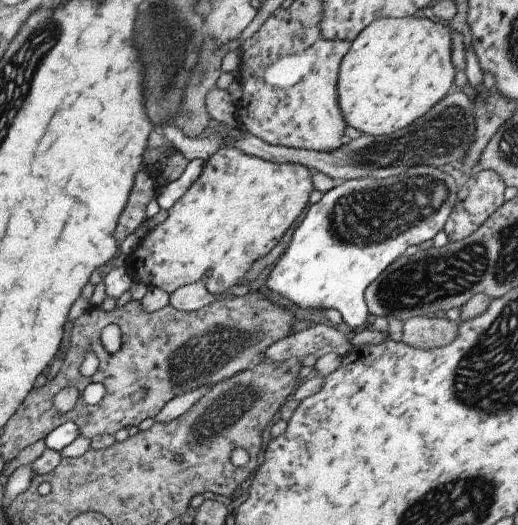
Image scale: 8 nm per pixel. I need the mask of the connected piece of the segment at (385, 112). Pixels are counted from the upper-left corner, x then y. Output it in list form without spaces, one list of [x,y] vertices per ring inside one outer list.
[[[414,16],[378,18],[362,29],[341,59],[335,81],[337,106],[345,125],[367,136],[387,136],[404,129],[444,98],[455,76],[450,49],[453,31],[450,29],[443,27],[442,22],[432,23],[427,18]]]

